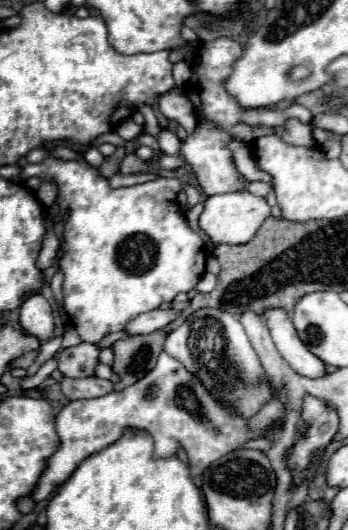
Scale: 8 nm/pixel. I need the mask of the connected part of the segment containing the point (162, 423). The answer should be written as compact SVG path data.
M162 353L158 357L156 367L134 385L122 391L108 393L104 397L70 401L56 413L54 425L60 437L60 449L48 459L46 469L40 475L36 489L30 497L36 503L42 503L48 497L52 497L54 489L58 489L86 457L118 441L118 437L122 437L126 429L148 431L154 439L154 457L174 457L178 449L184 449L190 465L202 471L218 457L230 453L232 449L238 449L244 441L262 435L262 431L270 423L282 423L282 419L284 407L276 395L250 421L234 417L218 401L214 401L210 393L204 389L204 385L198 379L194 379L176 359L172 359L168 353Z

